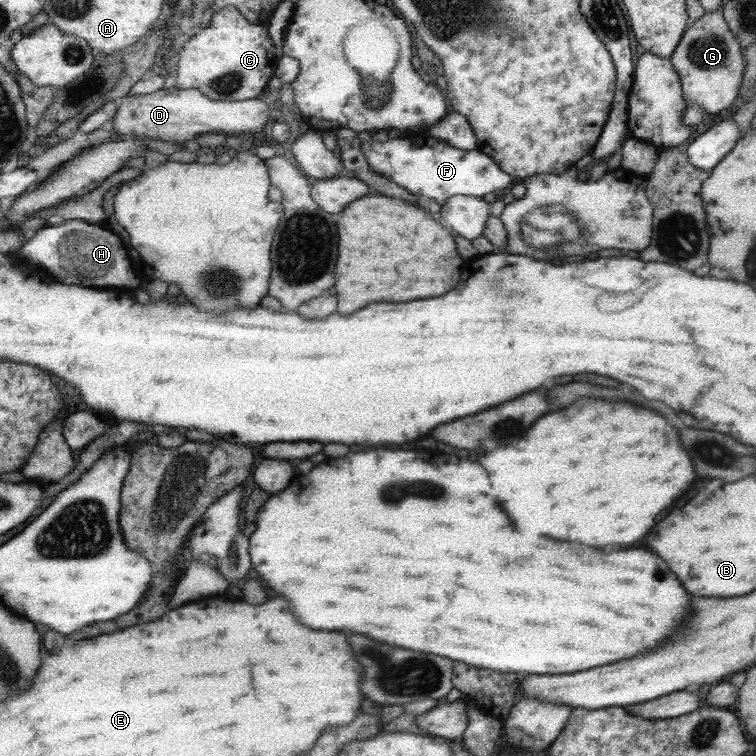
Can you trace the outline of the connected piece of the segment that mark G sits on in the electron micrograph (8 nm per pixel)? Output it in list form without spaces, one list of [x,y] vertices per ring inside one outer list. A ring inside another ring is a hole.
[[[721,7],[703,13],[681,36],[681,43],[668,59],[683,86],[685,106],[699,106],[707,114],[717,114],[723,108],[738,104],[738,89],[744,69],[744,54],[740,44],[727,28]]]

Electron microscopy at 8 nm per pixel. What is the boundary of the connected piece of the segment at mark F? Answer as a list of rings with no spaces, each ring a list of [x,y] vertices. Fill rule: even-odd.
[[[390,138],[386,141],[367,141],[356,143],[356,150],[362,153],[369,169],[401,186],[409,194],[421,194],[442,205],[450,196],[463,195],[482,197],[489,192],[502,190],[509,186],[512,176],[500,169],[486,153],[478,150],[466,151],[453,148],[433,138],[427,139],[423,146],[412,145],[412,140]]]

